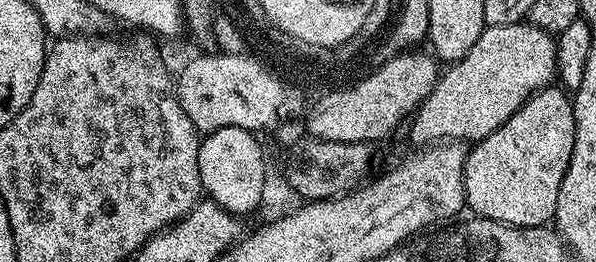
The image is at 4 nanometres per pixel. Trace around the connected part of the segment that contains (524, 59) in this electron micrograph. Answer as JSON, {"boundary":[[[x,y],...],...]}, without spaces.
{"boundary":[[[531,23],[517,25],[487,25],[486,30],[476,39],[472,51],[464,59],[453,62],[450,69],[439,76],[434,90],[422,100],[422,104],[409,122],[410,137],[415,146],[426,147],[431,143],[442,143],[447,139],[463,143],[477,143],[492,135],[504,122],[512,119],[526,100],[541,89],[547,88],[555,80],[556,66],[554,51],[556,41],[550,33]]]}

